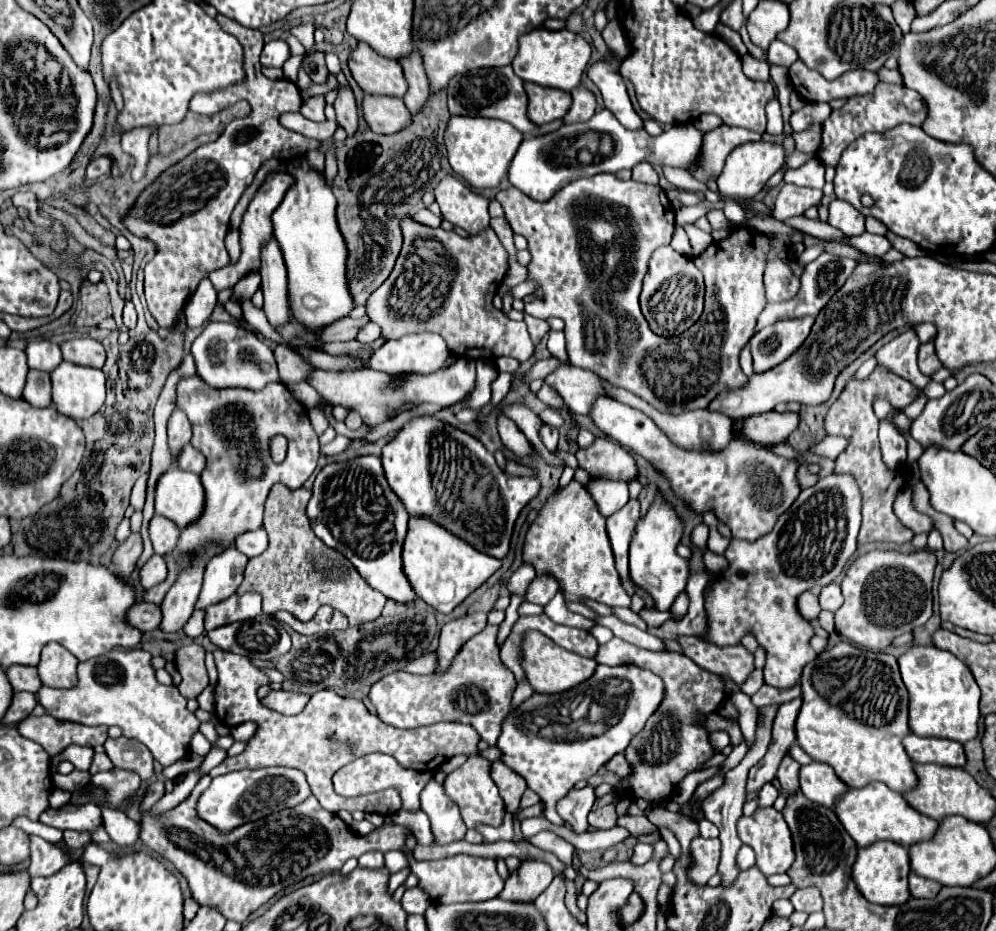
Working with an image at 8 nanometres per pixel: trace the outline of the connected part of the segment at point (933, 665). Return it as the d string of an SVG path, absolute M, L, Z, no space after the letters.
M910 646L898 664L910 694L910 728L916 736L948 738L960 744L978 736L980 688L962 660L936 646Z

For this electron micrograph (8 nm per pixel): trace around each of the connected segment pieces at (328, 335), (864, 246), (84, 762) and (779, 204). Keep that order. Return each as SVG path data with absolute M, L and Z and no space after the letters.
M362 316L360 320L354 318L342 318L340 322L326 326L324 332L320 332L322 342L342 342L342 340L354 340L356 334L368 324L368 316Z
M864 232L862 236L854 236L854 238L846 238L846 244L866 252L866 254L874 254L874 256L884 256L892 244L886 236L876 236L876 234L870 234L870 232Z
M70 746L68 750L64 750L60 756L52 758L52 768L62 760L70 760L78 770L88 771L90 764L94 758L94 750L86 748L86 746Z
M784 184L774 206L774 218L786 220L790 216L798 216L806 208L820 204L820 200L822 200L822 190L800 188L796 184Z

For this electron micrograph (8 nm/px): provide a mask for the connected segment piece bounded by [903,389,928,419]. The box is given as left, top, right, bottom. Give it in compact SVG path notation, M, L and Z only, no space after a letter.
M920 389L920 392L916 399L903 409L903 413L906 414L906 416L909 418L915 419L921 414L927 401L928 399L923 393L923 390Z

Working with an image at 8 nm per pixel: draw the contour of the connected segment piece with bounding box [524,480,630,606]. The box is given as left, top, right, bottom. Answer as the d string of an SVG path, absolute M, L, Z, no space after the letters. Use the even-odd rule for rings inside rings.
M572 480L562 492L548 498L544 510L538 514L536 522L530 526L530 530L526 534L524 560L534 564L538 574L542 574L546 570L552 572L556 576L556 580L560 582L566 600L576 602L580 598L592 598L606 606L630 606L630 596L622 588L620 576L614 568L614 556L612 556L610 540L606 534L606 518L600 514L596 502L586 492L586 488L582 484L578 484L576 480Z

